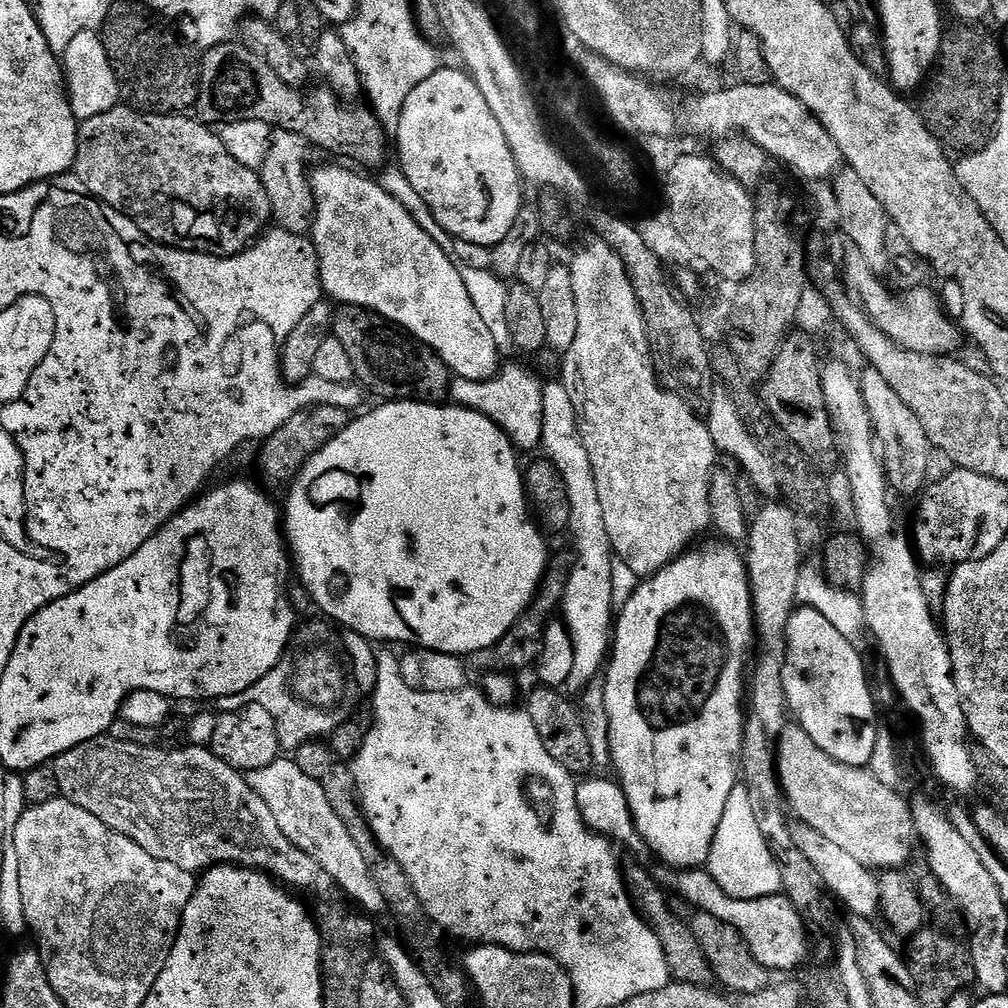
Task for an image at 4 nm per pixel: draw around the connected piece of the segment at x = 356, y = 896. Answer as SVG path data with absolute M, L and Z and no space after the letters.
M278 758L270 762L270 766L262 766L262 770L254 770L247 773L246 779L250 790L270 806L270 811L274 813L274 819L278 821L278 826L282 826L282 834L298 846L298 850L306 850L330 878L334 878L337 889L341 893L361 904L359 907L365 913L385 911L384 899L366 866L366 858L362 858L362 850L358 850L358 845L354 843L354 838L350 838L350 830L342 826L342 818L334 814L334 806L330 806L330 798L326 798L326 790L306 774L296 765L295 759Z

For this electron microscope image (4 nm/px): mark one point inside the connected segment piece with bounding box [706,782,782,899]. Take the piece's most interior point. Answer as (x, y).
(741, 861)

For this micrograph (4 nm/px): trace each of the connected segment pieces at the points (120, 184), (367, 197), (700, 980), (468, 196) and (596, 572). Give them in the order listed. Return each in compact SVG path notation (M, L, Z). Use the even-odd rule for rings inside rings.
M117 106L104 114L95 115L89 120L79 121L78 150L74 165L74 176L82 182L85 192L96 197L102 204L118 210L126 218L130 218L142 230L142 234L149 236L155 244L165 244L167 248L181 248L187 252L204 252L208 256L236 256L239 252L245 252L263 237L266 229L273 223L270 197L266 194L263 178L255 168L242 166L222 146L219 135L207 123L193 118L188 114L165 114L162 112L137 112L134 108Z
M328 164L317 172L313 171L310 176L315 196L315 216L312 219L310 239L318 258L323 295L333 296L328 298L337 305L364 308L367 312L384 317L389 324L395 324L412 339L438 353L453 377L462 380L489 380L495 376L502 364L502 348L496 343L494 334L490 334L490 326L482 322L482 314L478 314L474 302L470 302L470 294L466 290L466 282L462 282L457 261L448 257L445 245L440 245L404 209L402 201L395 200L382 185L348 168L335 168Z
M627 864L623 867L622 875L625 880L625 887L628 890L636 911L646 922L648 928L658 938L667 955L667 966L671 977L677 983L690 985L702 985L707 987L715 981L715 976L708 959L698 945L698 938L694 937L691 925L682 920L671 908L665 895L667 893L655 880L653 873L646 870L640 864Z
M441 66L426 78L426 82L410 90L410 98L406 98L394 129L394 148L400 151L400 168L409 186L420 195L429 214L449 232L450 237L489 249L507 238L510 226L514 226L520 209L526 204L520 189L520 168L506 142L506 134L502 134L502 126L498 126L498 118L490 114L482 90L478 90L467 71Z
M562 382L544 384L544 397L542 398L542 438L540 439L542 452L547 459L558 466L558 474L562 474L562 482L566 482L566 494L570 494L570 518L567 531L573 532L576 538L576 556L568 573L568 583L565 586L562 601L564 624L568 627L568 636L572 639L572 652L576 655L576 665L571 668L568 664L539 665L541 685L549 688L563 689L564 683L572 676L572 688L576 694L583 693L584 689L593 683L592 680L601 675L606 661L610 656L610 649L614 639L614 605L612 602L612 561L614 553L610 534L606 534L606 518L602 518L602 502L598 502L598 482L594 482L594 466L590 466L590 454L586 452L583 436L580 433L580 417L578 406L570 398L570 390Z

